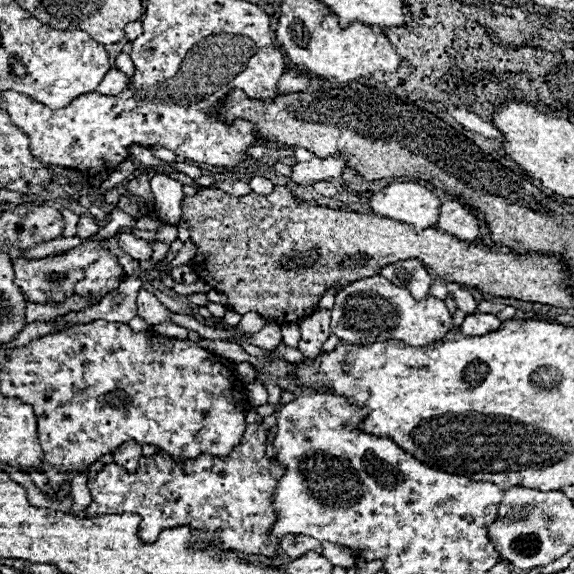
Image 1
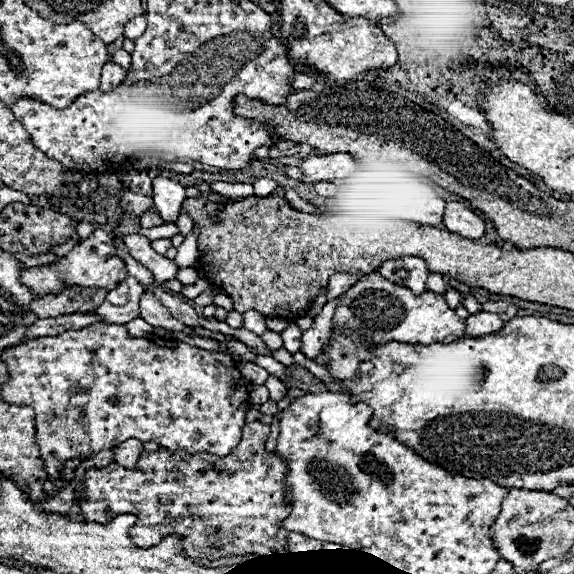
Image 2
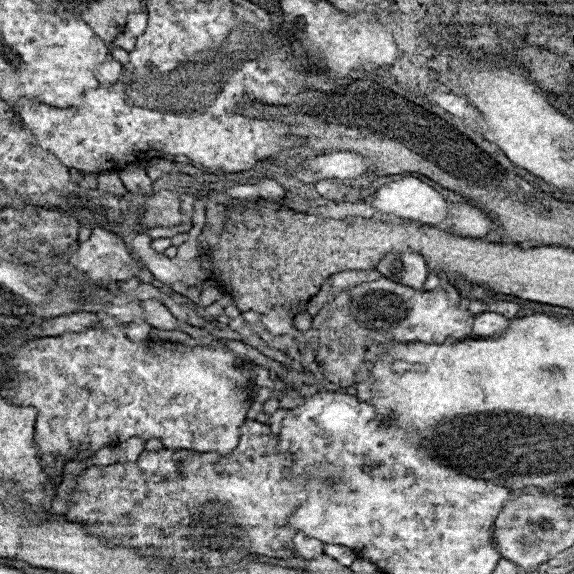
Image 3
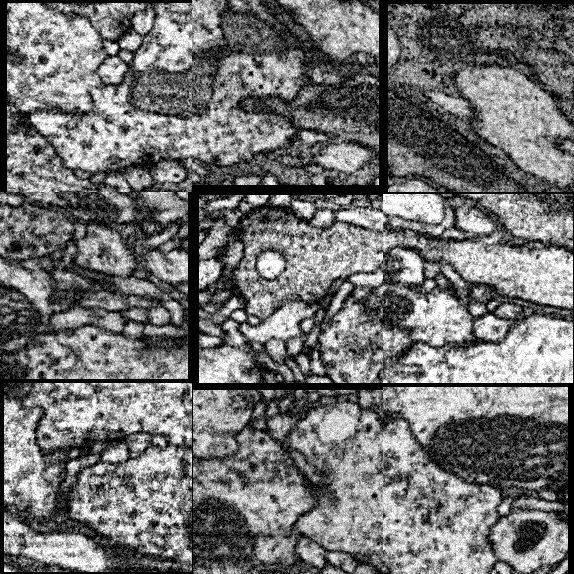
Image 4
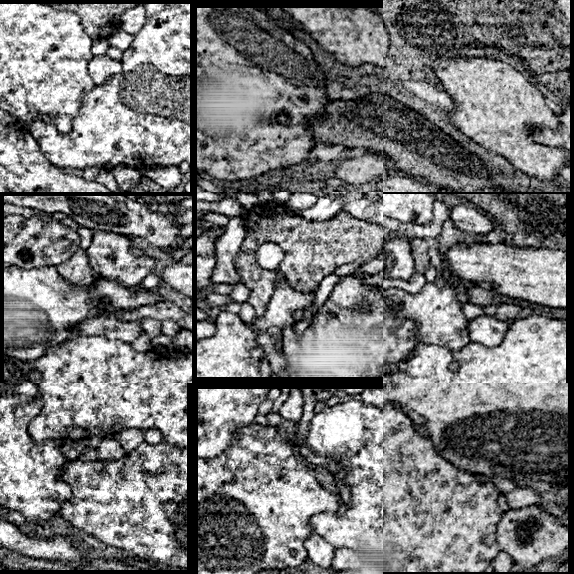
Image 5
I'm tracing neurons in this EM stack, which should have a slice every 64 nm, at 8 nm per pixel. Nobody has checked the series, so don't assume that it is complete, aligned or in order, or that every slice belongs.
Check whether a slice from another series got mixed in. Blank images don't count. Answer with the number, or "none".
none

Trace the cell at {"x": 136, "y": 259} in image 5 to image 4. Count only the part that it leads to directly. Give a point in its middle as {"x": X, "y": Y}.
{"x": 106, "y": 253}

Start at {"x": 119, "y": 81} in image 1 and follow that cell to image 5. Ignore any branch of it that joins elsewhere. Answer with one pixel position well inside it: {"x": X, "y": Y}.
{"x": 101, "y": 68}

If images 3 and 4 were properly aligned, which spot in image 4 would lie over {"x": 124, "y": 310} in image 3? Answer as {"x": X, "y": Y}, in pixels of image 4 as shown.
{"x": 120, "y": 306}

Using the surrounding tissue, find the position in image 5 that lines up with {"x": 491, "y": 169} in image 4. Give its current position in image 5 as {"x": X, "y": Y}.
{"x": 481, "y": 166}

